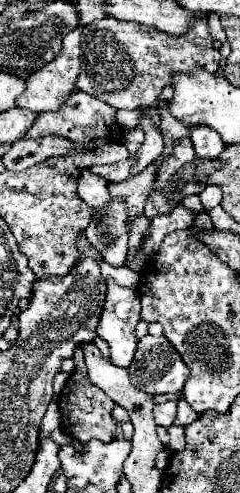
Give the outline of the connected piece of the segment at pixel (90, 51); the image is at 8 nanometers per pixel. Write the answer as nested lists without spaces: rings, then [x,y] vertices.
[[[114,17],[102,19],[98,23],[90,23],[84,27],[82,43],[80,43],[80,63],[82,71],[78,75],[80,91],[102,99],[104,103],[112,105],[114,109],[136,109],[142,111],[140,127],[146,133],[146,141],[138,149],[136,157],[138,163],[132,167],[132,175],[142,171],[148,163],[152,163],[164,147],[162,131],[158,125],[152,123],[148,109],[154,107],[160,91],[164,85],[170,85],[172,73],[190,73],[196,67],[202,67],[210,73],[218,71],[220,53],[212,45],[212,37],[208,35],[206,17],[200,17],[192,23],[186,35],[174,37],[154,27],[142,27],[130,21],[118,21]]]

